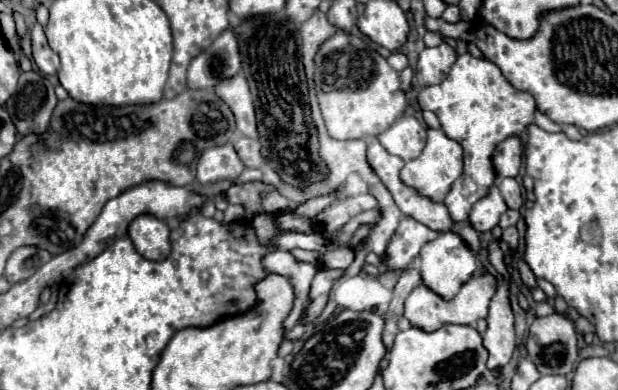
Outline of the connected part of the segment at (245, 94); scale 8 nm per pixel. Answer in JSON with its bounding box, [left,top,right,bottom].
[216,74,258,138]

